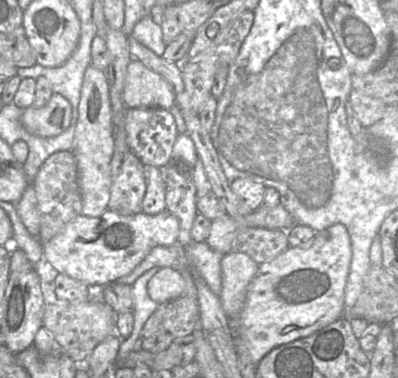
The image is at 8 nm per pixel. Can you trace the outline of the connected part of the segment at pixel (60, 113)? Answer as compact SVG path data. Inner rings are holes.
M53 93L45 106L23 109L21 123L28 133L52 137L63 133L72 121L72 105L61 94Z

